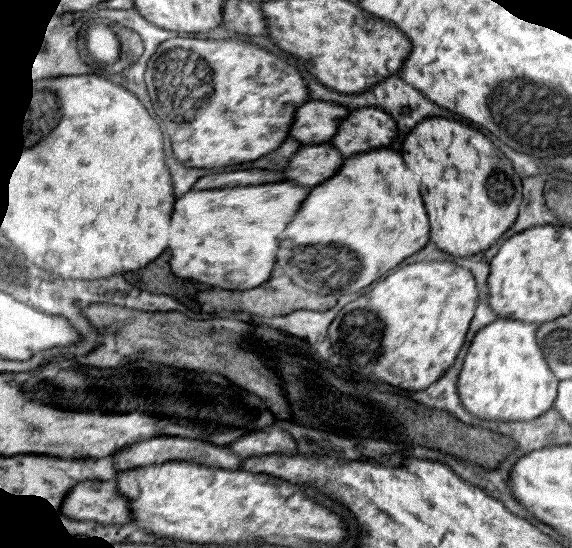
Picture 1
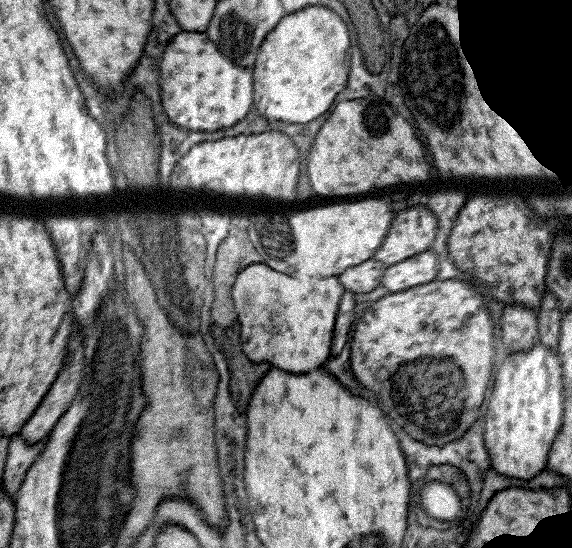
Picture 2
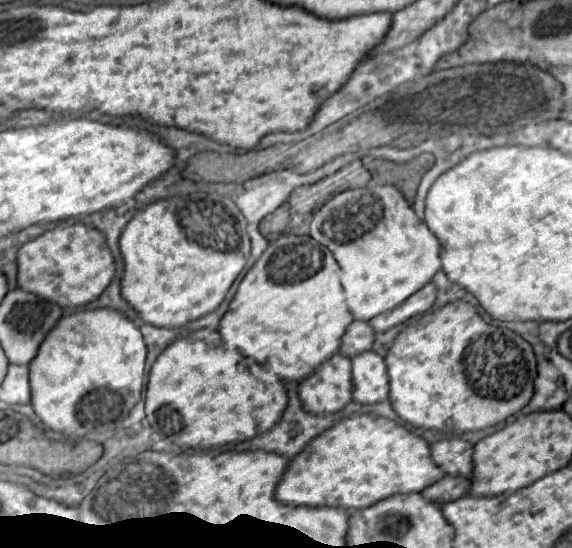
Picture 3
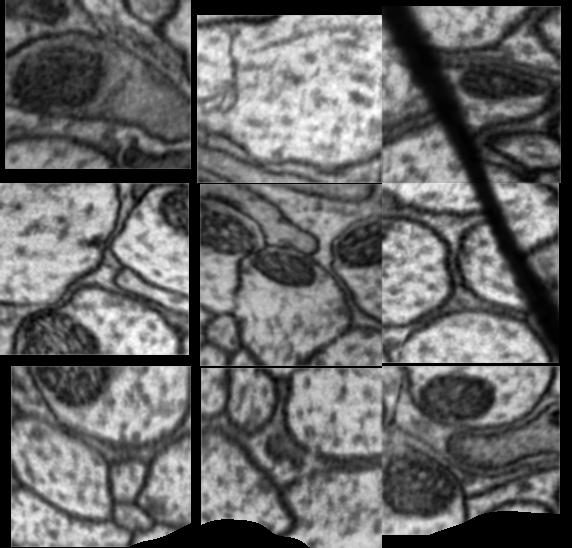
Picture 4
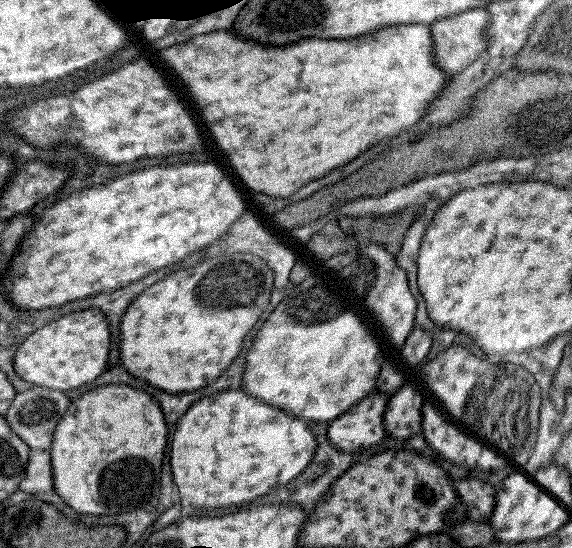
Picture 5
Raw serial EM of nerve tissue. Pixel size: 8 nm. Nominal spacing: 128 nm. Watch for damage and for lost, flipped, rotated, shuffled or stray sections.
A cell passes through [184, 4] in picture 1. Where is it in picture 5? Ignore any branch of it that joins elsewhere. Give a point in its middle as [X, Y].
[533, 505]

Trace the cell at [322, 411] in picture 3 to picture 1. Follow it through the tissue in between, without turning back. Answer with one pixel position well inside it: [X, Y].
[364, 128]

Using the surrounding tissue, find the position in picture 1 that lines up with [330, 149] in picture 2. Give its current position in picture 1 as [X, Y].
[470, 232]

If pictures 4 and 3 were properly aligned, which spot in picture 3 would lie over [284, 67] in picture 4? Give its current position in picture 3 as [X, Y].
[306, 54]

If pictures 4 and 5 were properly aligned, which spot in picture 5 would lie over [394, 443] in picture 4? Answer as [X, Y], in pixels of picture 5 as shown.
[181, 517]

